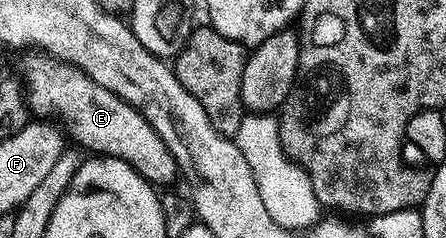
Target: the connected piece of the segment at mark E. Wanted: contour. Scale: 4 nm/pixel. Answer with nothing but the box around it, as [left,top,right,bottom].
[21,53,180,188]

